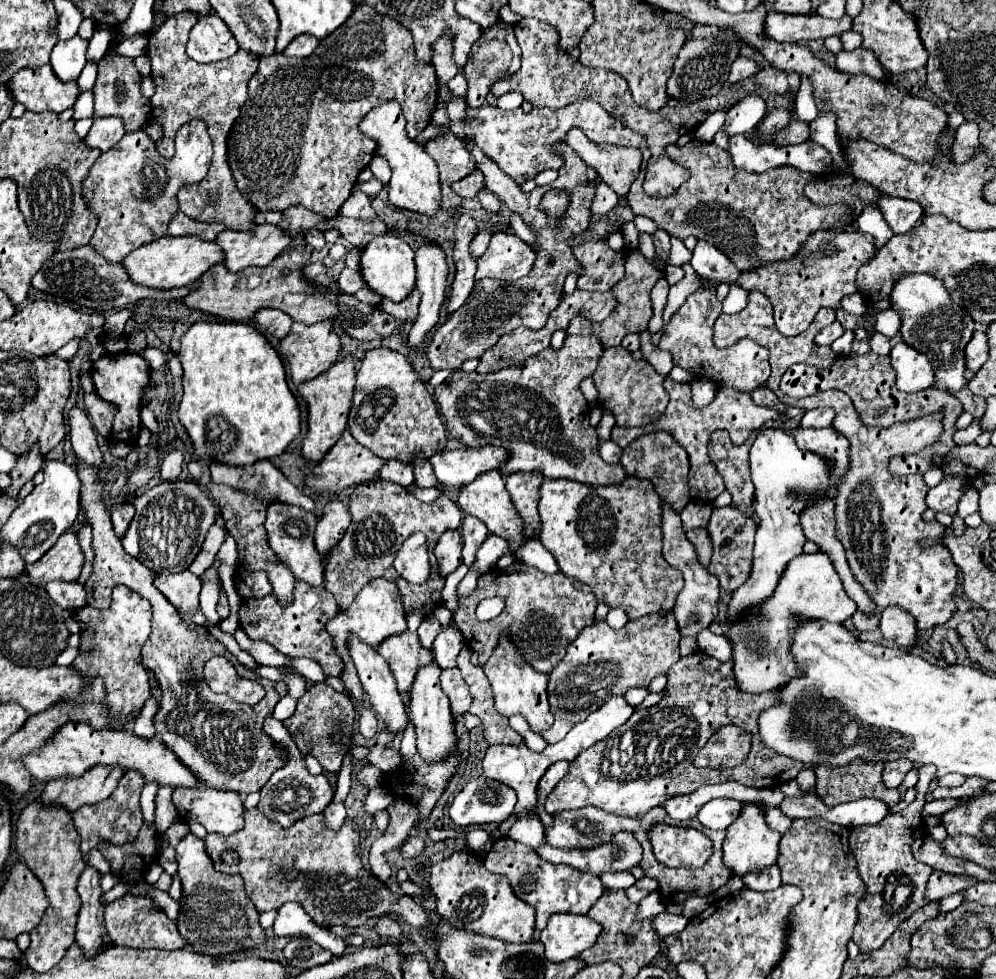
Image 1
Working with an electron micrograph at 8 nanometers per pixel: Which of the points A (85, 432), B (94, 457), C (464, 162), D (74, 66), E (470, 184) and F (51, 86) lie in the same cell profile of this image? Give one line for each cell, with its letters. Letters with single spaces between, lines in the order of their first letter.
A B
C
D
E
F

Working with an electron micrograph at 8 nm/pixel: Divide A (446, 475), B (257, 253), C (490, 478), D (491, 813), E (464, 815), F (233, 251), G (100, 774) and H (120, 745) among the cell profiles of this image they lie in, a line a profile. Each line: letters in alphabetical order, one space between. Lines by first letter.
A
B F
C
D E
G
H

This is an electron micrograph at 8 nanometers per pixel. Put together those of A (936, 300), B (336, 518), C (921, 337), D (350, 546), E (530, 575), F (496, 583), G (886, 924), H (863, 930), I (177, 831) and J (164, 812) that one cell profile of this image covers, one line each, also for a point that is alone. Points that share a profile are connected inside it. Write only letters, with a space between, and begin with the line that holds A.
A C
B
D
E F
G H
I
J

